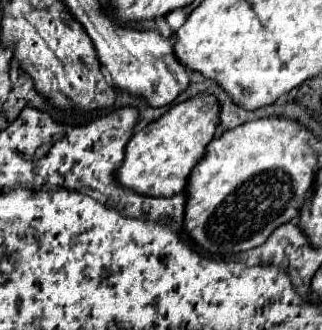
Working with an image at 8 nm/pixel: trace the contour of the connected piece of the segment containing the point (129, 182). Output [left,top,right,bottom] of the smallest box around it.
[116,96,220,198]

